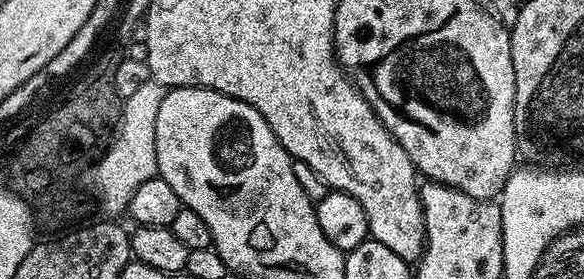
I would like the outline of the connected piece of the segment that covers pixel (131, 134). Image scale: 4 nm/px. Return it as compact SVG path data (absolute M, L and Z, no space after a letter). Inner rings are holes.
M145 80L125 99L120 125L116 137L110 142L106 153L92 166L92 182L96 194L102 197L102 206L107 215L118 216L125 211L132 200L132 194L144 180L158 174L156 164L156 116L160 113L160 104L164 100L167 87L159 82Z

